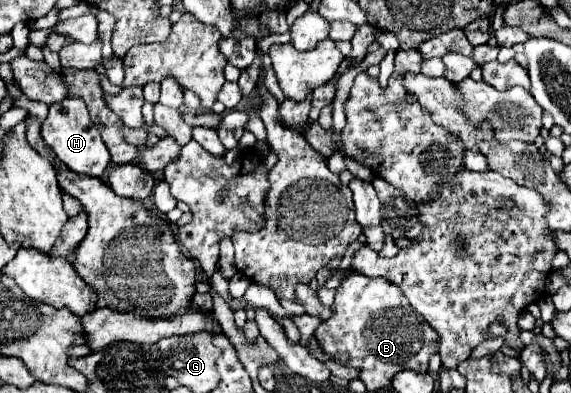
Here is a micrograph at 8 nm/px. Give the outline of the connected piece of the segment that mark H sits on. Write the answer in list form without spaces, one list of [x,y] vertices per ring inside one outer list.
[[[68,97],[60,103],[50,105],[48,117],[42,123],[42,137],[44,137],[46,145],[54,149],[54,153],[60,161],[64,161],[72,171],[76,171],[80,175],[100,177],[110,163],[110,153],[108,153],[106,145],[102,143],[98,127],[92,123],[86,103],[82,99]]]

